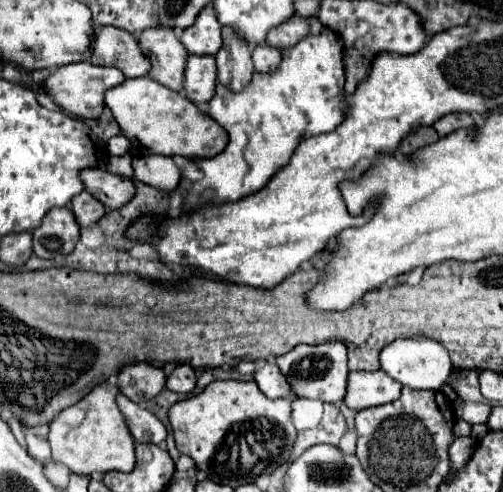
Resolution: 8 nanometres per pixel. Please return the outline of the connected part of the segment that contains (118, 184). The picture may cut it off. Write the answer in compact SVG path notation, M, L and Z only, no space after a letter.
M99 167L83 169L79 177L85 185L85 191L89 191L95 199L99 199L109 209L123 207L135 195L135 185L131 179L113 175Z

